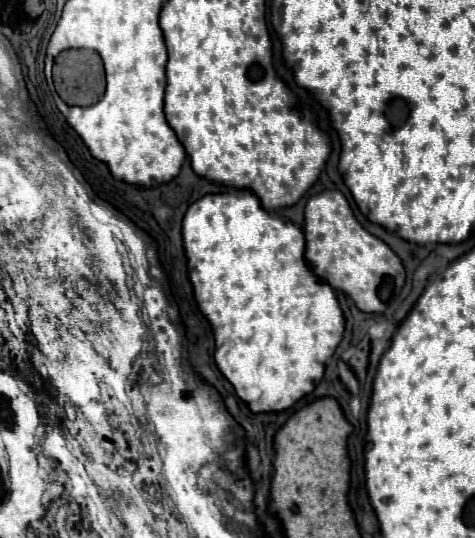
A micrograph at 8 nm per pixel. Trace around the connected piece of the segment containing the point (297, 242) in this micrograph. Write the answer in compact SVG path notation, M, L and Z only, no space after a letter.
M238 190L196 200L184 214L182 240L196 304L212 326L216 368L252 412L288 410L322 380L324 364L334 354L344 332L344 316L334 290L320 284L304 262L302 230L290 220L266 212L256 194Z

